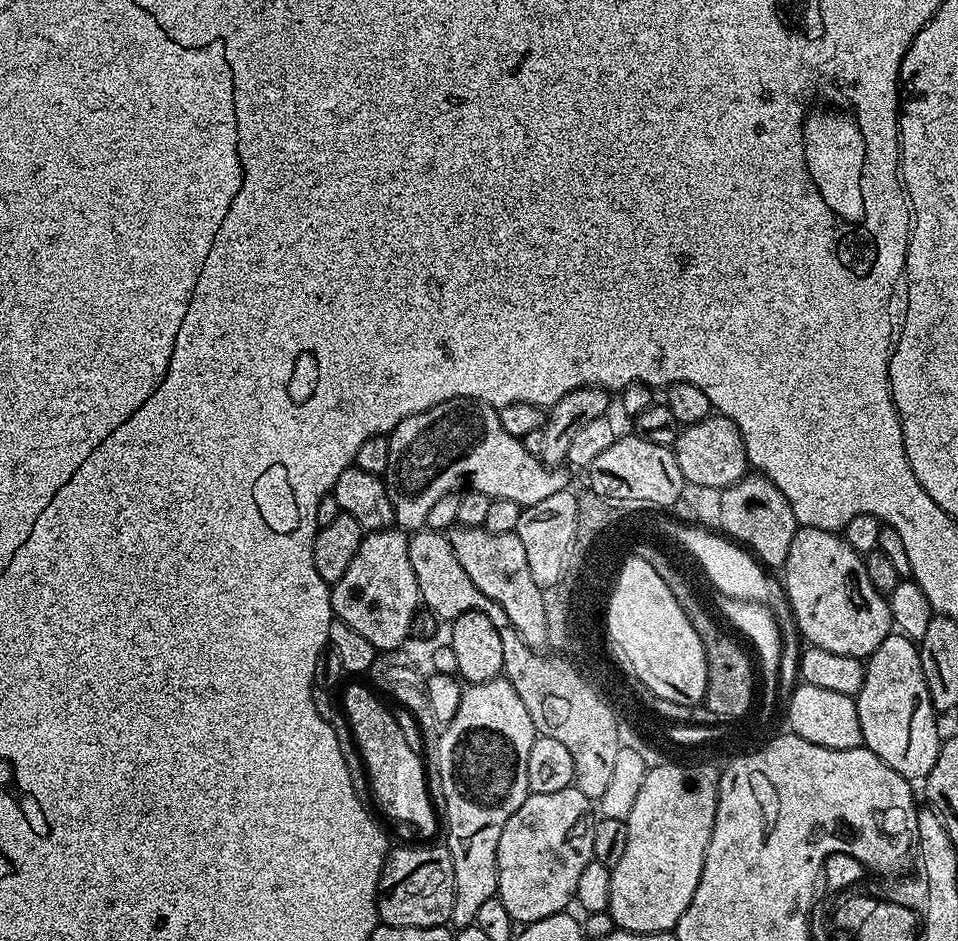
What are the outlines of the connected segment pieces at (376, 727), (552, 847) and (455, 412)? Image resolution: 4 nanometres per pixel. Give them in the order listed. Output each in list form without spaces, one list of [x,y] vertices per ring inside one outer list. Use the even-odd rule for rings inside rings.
[[[348,683],[343,685],[342,711],[347,731],[356,740],[356,748],[360,751],[364,770],[368,773],[371,795],[376,795],[381,810],[390,819],[401,820],[402,823],[417,828],[424,836],[434,835],[438,812],[437,809],[436,812],[432,809],[432,800],[428,797],[428,780],[424,777],[421,753],[410,750],[402,730],[398,730],[398,722],[394,722],[392,708],[367,683]]]
[[[574,786],[566,790],[558,790],[555,794],[531,793],[514,810],[514,814],[506,822],[502,830],[502,838],[498,838],[498,886],[496,895],[499,896],[502,906],[506,906],[506,914],[514,922],[521,925],[532,924],[535,920],[550,918],[550,914],[565,911],[573,903],[578,878],[582,870],[592,860],[594,850],[594,804]]]
[[[456,396],[438,406],[430,406],[430,410],[410,414],[410,418],[402,418],[402,422],[398,422],[398,426],[388,436],[388,445],[390,462],[382,479],[396,515],[395,523],[404,530],[423,529],[424,519],[435,510],[436,503],[446,499],[451,492],[459,493],[463,488],[486,494],[494,502],[509,500],[525,509],[569,487],[563,467],[549,466],[540,457],[530,454],[521,437],[506,434],[506,430],[502,430],[499,411],[481,400]]]

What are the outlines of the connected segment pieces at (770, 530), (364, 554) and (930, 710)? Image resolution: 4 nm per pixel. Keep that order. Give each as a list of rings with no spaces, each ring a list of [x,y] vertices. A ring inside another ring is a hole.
[[[745,474],[741,480],[721,491],[721,518],[718,524],[721,529],[724,527],[724,536],[746,548],[768,570],[783,569],[786,554],[790,554],[790,542],[798,527],[794,510],[790,510],[790,502],[786,502],[782,490],[778,490],[772,480],[767,480],[759,474]]]
[[[396,526],[367,533],[358,554],[346,566],[346,574],[331,585],[333,617],[346,622],[350,630],[358,630],[370,646],[384,654],[399,649],[396,647],[410,636],[412,621],[422,604],[414,566],[410,566],[408,538],[409,533]]]
[[[903,634],[886,637],[882,646],[867,657],[862,690],[854,699],[863,747],[878,754],[890,770],[902,774],[909,782],[923,781],[938,758],[942,735],[936,725],[938,713],[932,705],[930,690],[926,690],[917,641]]]

